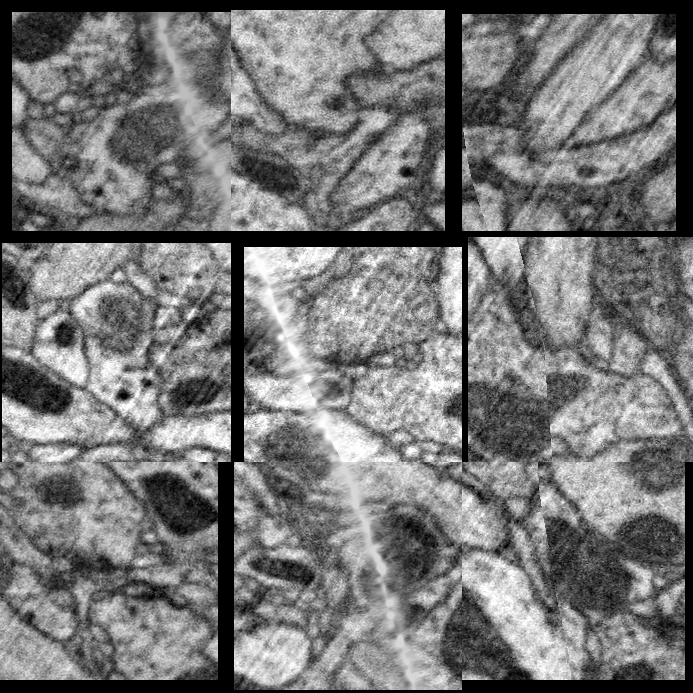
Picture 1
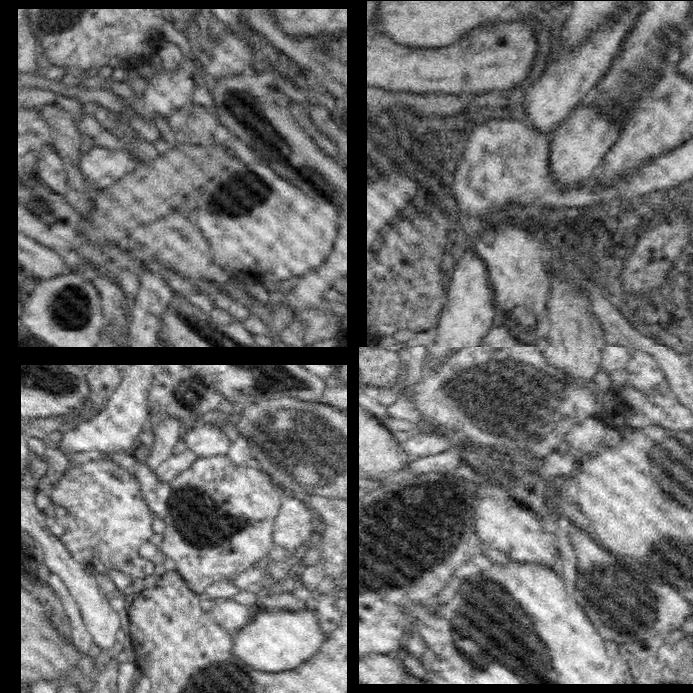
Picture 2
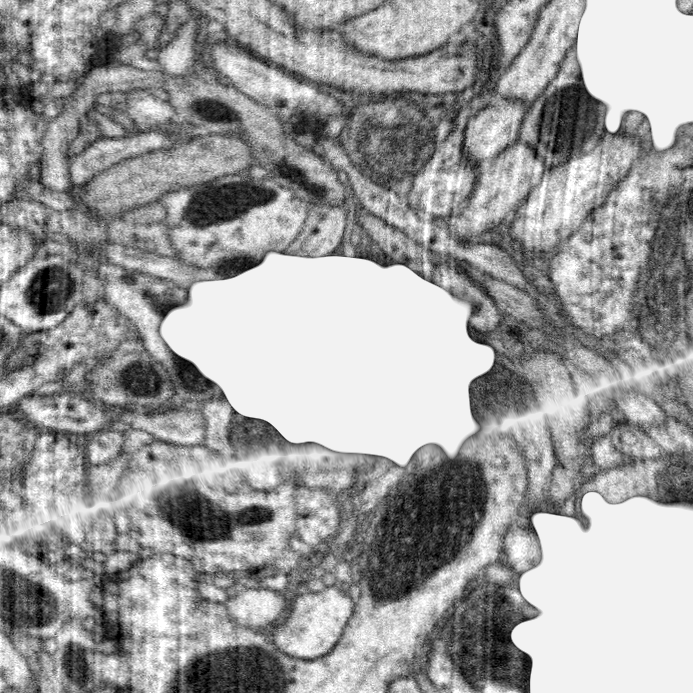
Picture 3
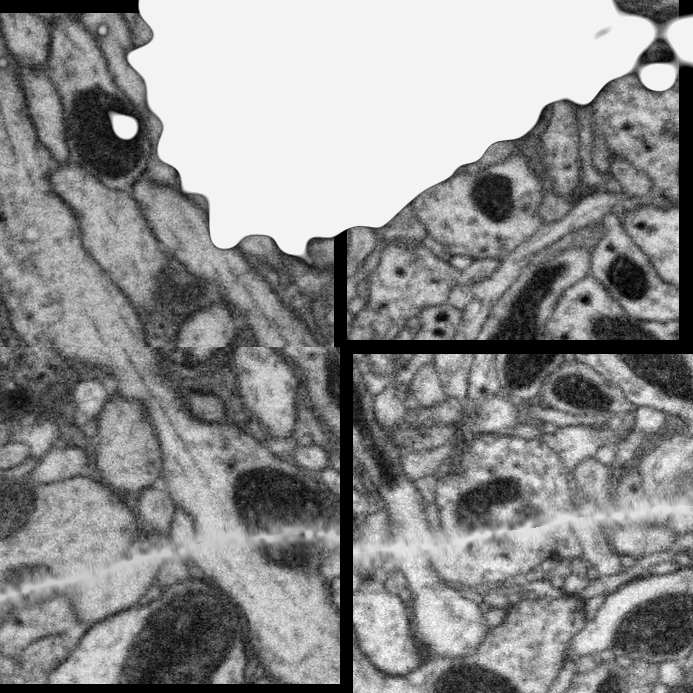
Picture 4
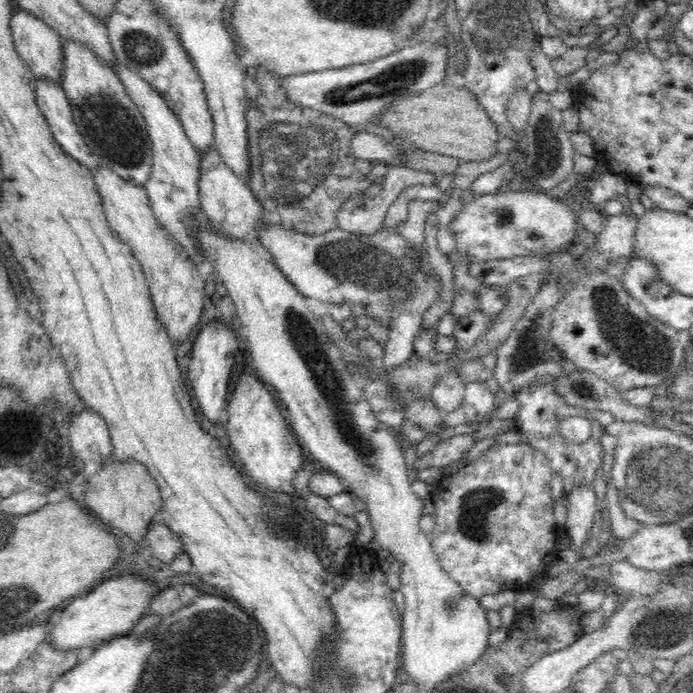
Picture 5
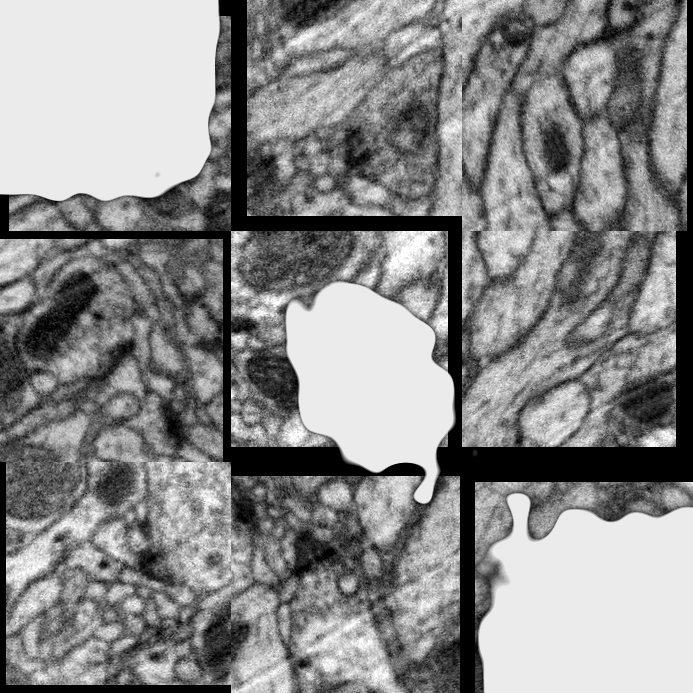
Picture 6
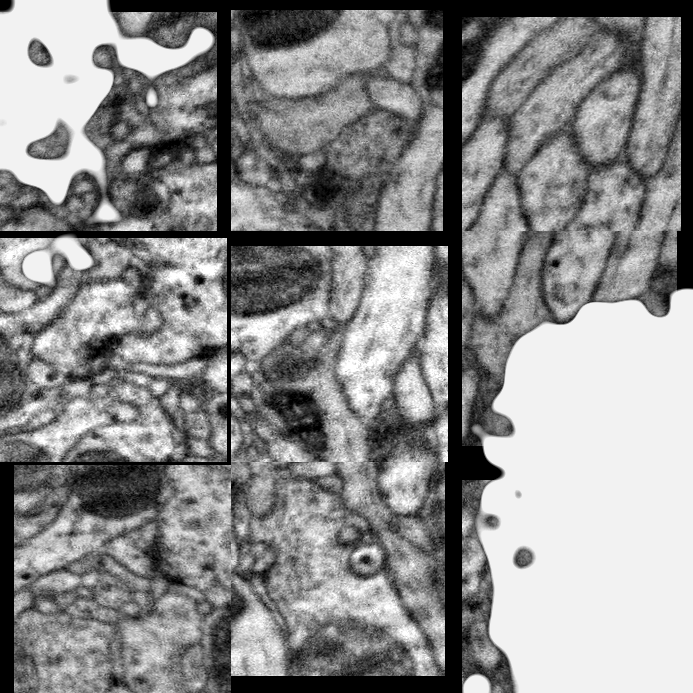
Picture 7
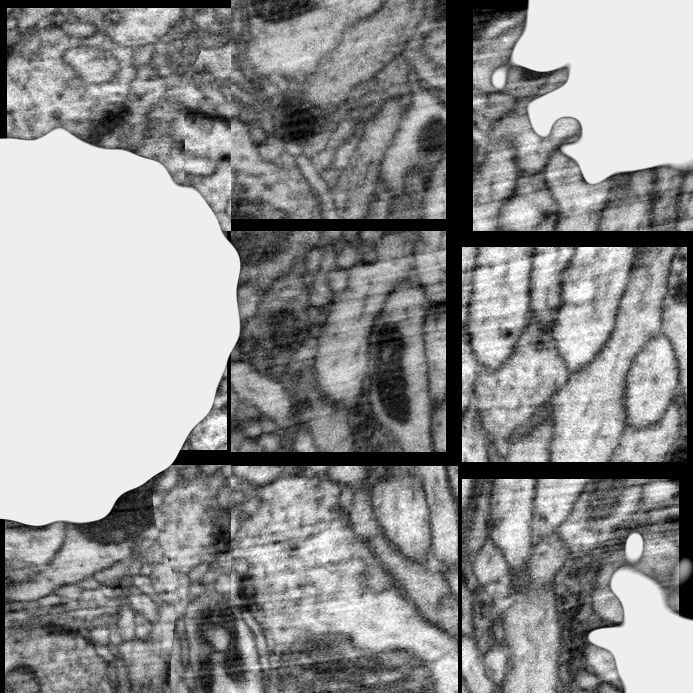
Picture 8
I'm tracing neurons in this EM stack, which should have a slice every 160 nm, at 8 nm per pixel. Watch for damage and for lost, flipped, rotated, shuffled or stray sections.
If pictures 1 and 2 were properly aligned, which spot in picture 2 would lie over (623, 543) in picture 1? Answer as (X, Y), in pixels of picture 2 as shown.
(647, 559)

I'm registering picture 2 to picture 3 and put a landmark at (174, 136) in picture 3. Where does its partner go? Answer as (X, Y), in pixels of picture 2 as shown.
(195, 125)

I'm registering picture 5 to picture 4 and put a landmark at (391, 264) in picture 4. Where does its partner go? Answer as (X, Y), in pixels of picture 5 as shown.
(391, 274)

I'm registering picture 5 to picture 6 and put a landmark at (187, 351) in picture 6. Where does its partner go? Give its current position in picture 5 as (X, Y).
(493, 346)

